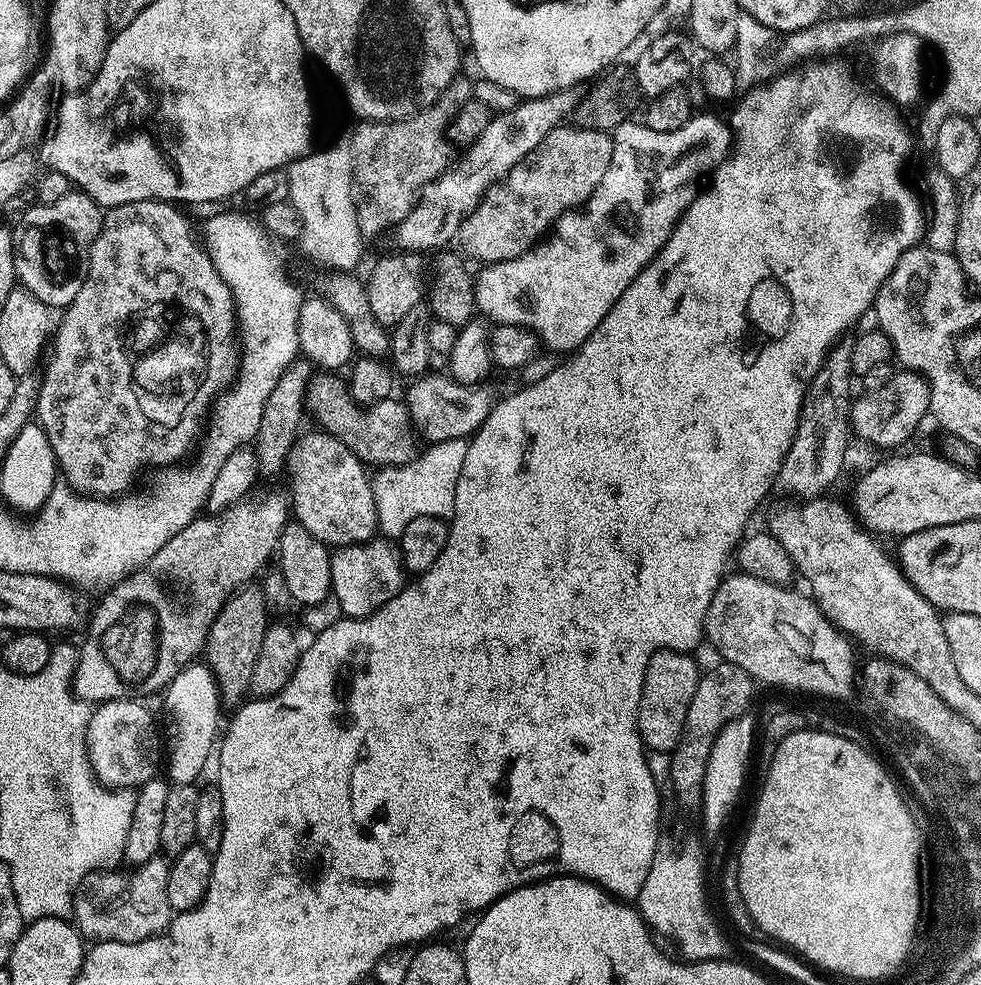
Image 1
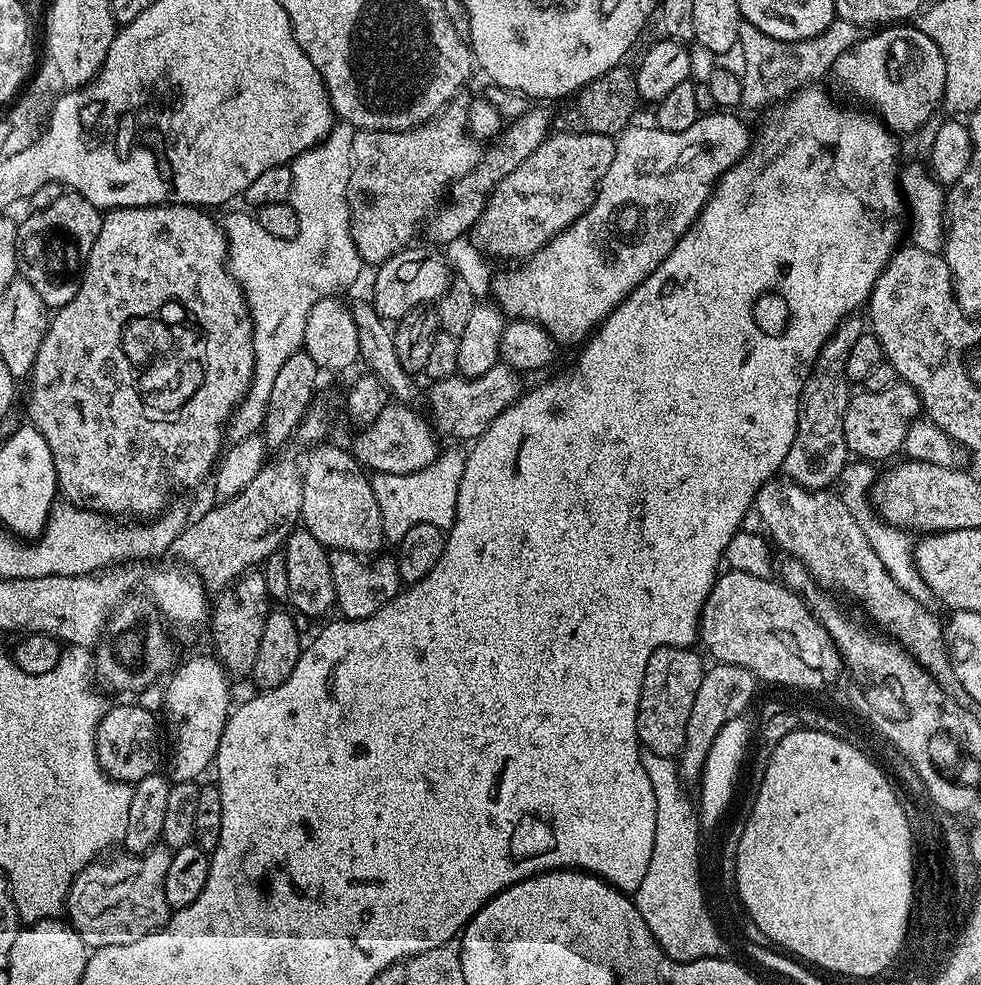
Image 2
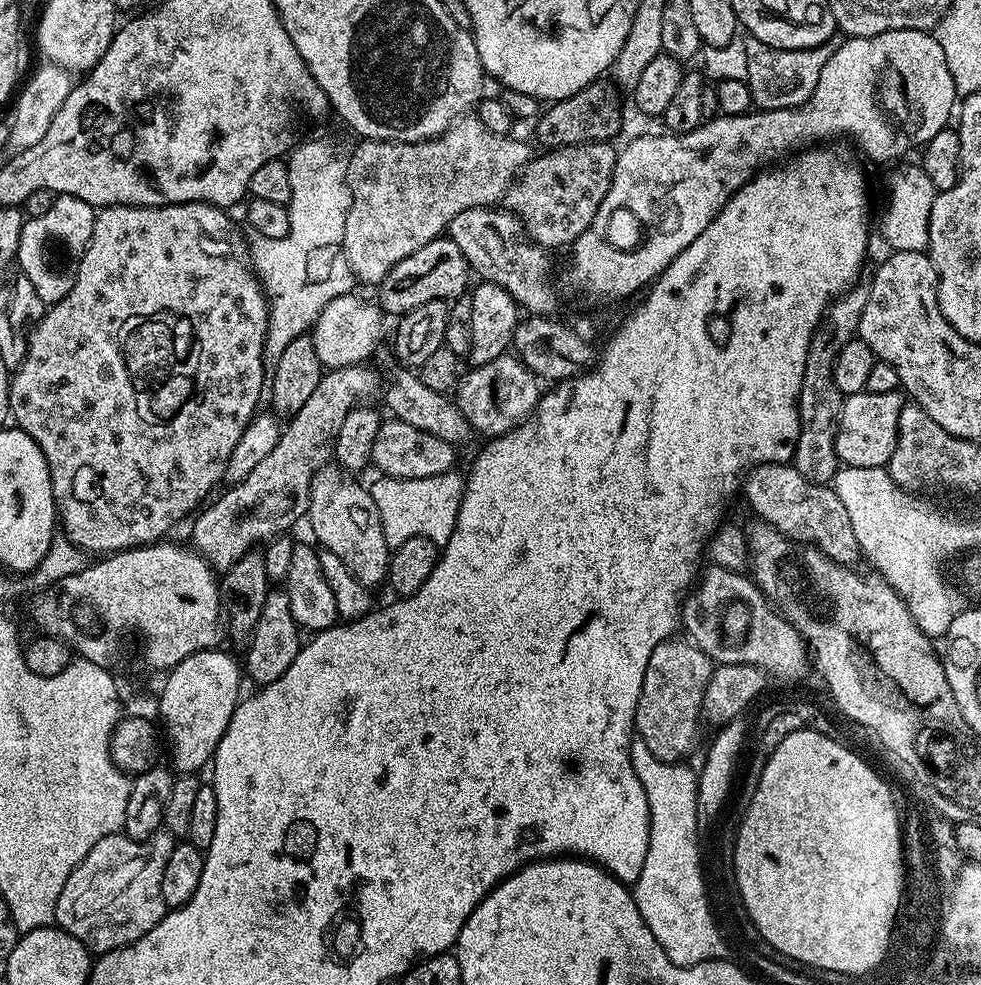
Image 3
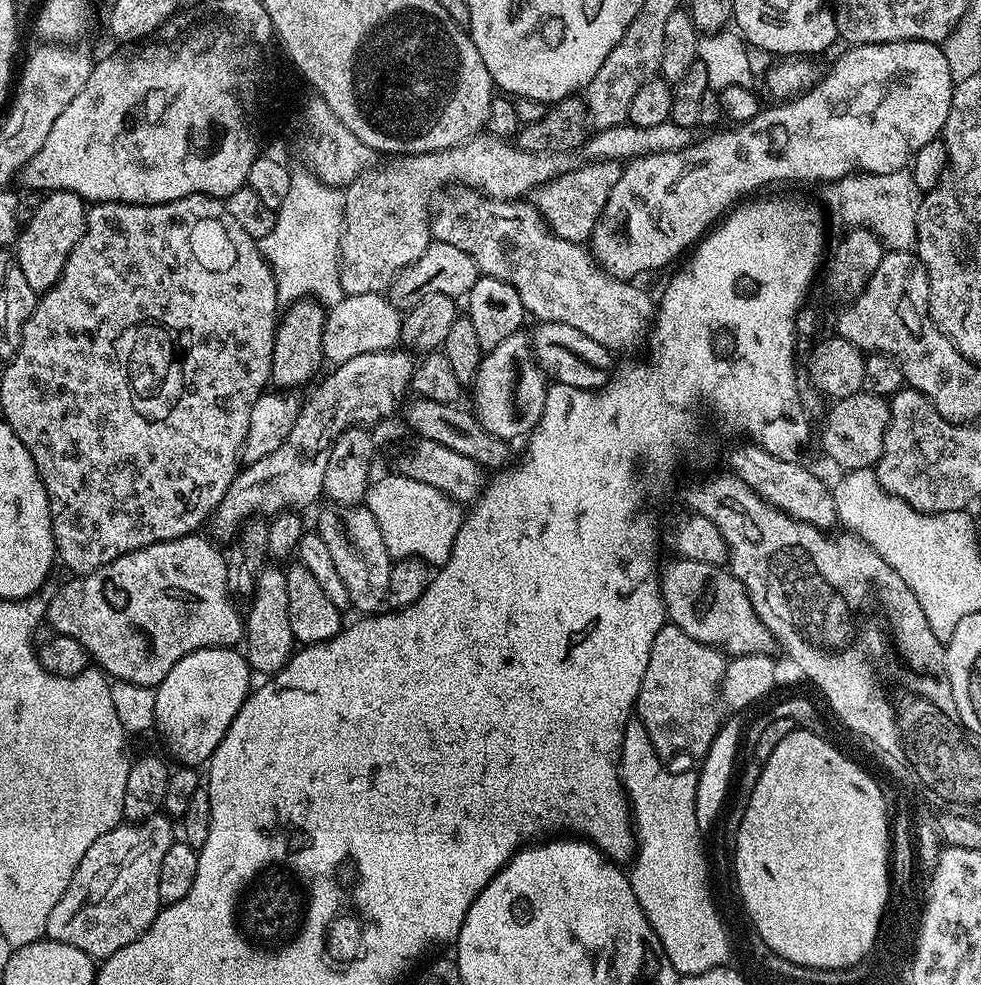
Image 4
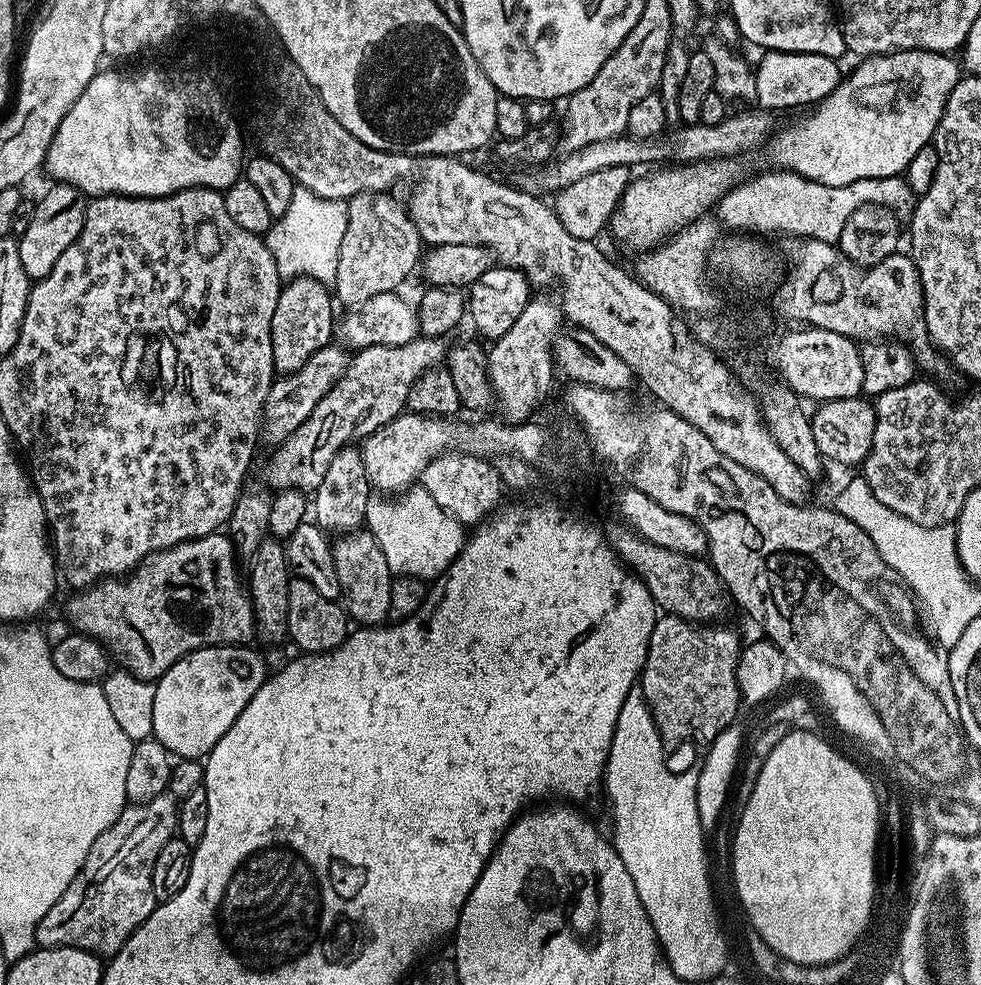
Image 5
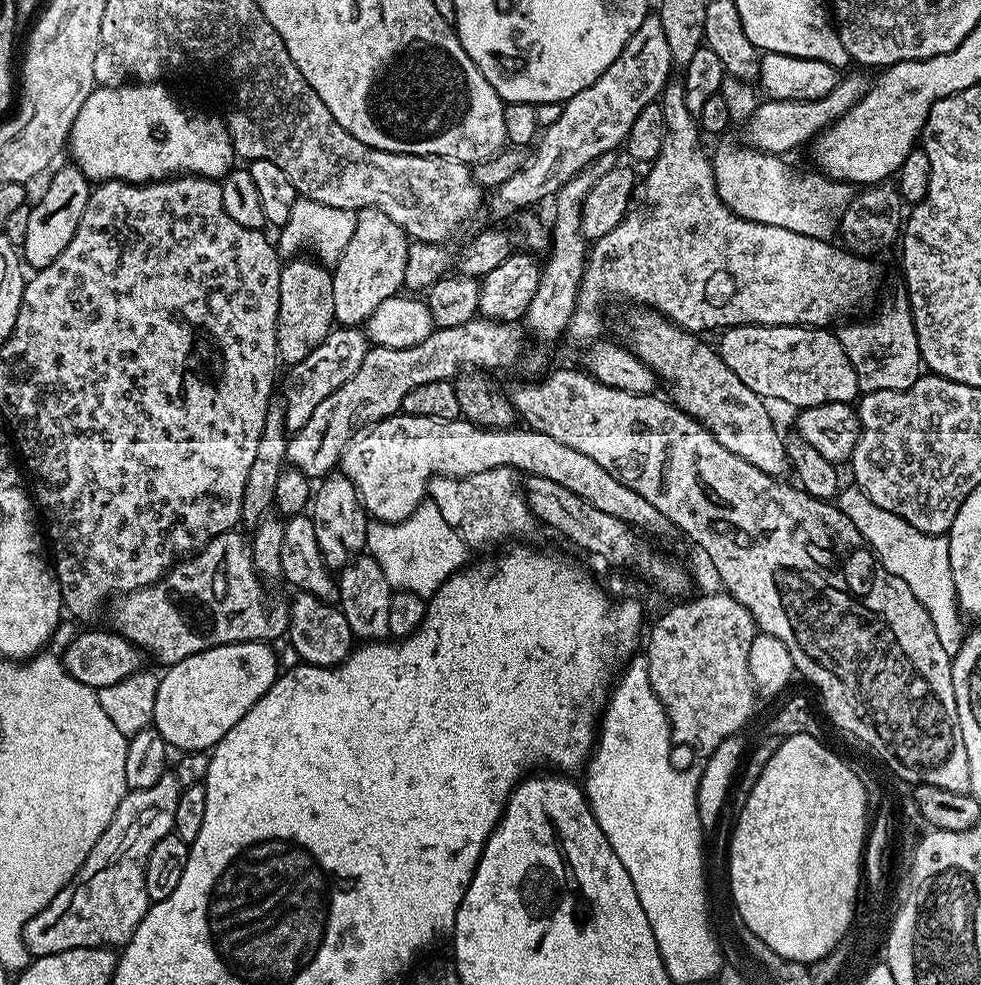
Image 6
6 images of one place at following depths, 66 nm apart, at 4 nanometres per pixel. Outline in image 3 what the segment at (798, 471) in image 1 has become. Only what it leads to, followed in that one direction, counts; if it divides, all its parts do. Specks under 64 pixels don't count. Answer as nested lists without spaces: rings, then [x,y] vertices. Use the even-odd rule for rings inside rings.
[[[861,282],[841,292],[828,305],[824,319],[816,326],[816,332],[808,347],[808,357],[804,367],[804,381],[800,391],[800,433],[796,439],[794,466],[816,484],[828,484],[836,474],[836,423],[840,417],[842,397],[832,381],[832,367],[836,355],[857,335],[856,327],[868,301],[869,285]]]

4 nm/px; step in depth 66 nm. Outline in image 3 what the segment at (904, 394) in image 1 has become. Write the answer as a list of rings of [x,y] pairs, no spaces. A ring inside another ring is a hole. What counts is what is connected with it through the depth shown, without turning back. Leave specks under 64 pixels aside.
[[[867,390],[843,397],[836,423],[836,458],[844,466],[883,468],[894,452],[898,418],[906,403],[899,391],[874,394]]]

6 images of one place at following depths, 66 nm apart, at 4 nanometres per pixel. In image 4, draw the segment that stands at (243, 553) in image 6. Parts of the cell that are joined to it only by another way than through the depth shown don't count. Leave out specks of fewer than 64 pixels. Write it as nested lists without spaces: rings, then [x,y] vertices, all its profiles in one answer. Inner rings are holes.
[[[193,534],[183,536],[177,540],[167,540],[166,542],[158,542],[151,544],[145,548],[134,550],[130,554],[122,554],[118,558],[114,558],[114,562],[110,562],[106,566],[102,566],[93,572],[86,572],[77,575],[75,578],[68,578],[64,585],[53,594],[52,600],[46,604],[46,620],[52,623],[51,631],[61,636],[69,636],[70,638],[78,638],[78,642],[82,642],[84,649],[88,651],[89,657],[93,661],[96,660],[101,669],[109,677],[115,678],[117,681],[125,680],[128,683],[136,683],[138,686],[144,686],[155,689],[157,684],[162,682],[162,678],[166,678],[166,674],[170,674],[170,670],[179,660],[186,658],[186,654],[197,652],[203,648],[231,648],[239,645],[246,636],[246,624],[242,619],[242,612],[236,609],[237,601],[231,592],[228,591],[228,579],[226,578],[226,566],[228,561],[225,553],[219,552],[210,541],[204,537],[204,534]]]

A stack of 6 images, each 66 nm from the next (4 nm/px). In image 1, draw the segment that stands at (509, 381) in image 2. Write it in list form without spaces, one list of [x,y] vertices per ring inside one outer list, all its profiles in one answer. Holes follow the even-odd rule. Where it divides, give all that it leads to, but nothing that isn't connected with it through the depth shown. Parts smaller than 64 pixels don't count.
[[[425,374],[413,379],[410,411],[415,427],[425,436],[425,441],[437,444],[443,440],[463,440],[471,437],[486,422],[490,410],[498,401],[498,394],[491,388],[491,383],[460,384],[451,375],[432,376]]]

